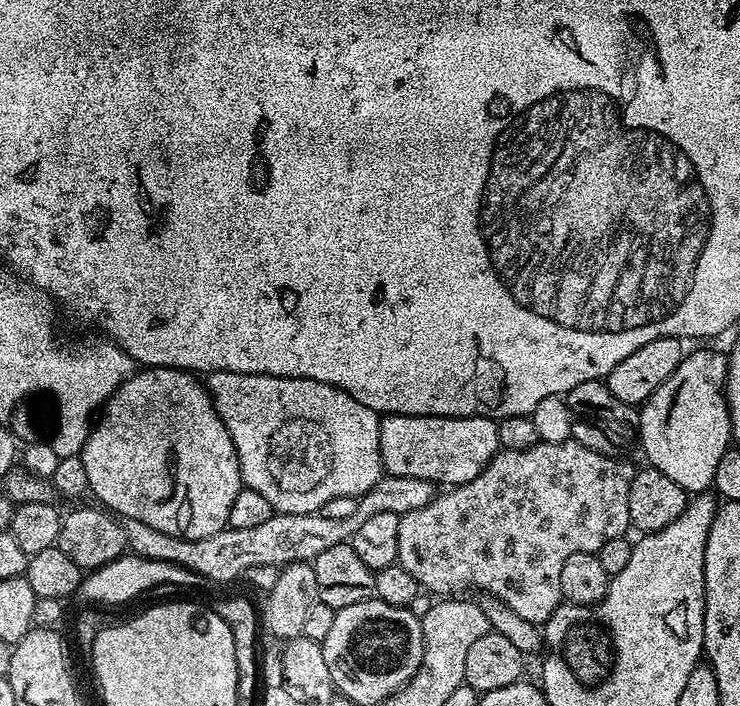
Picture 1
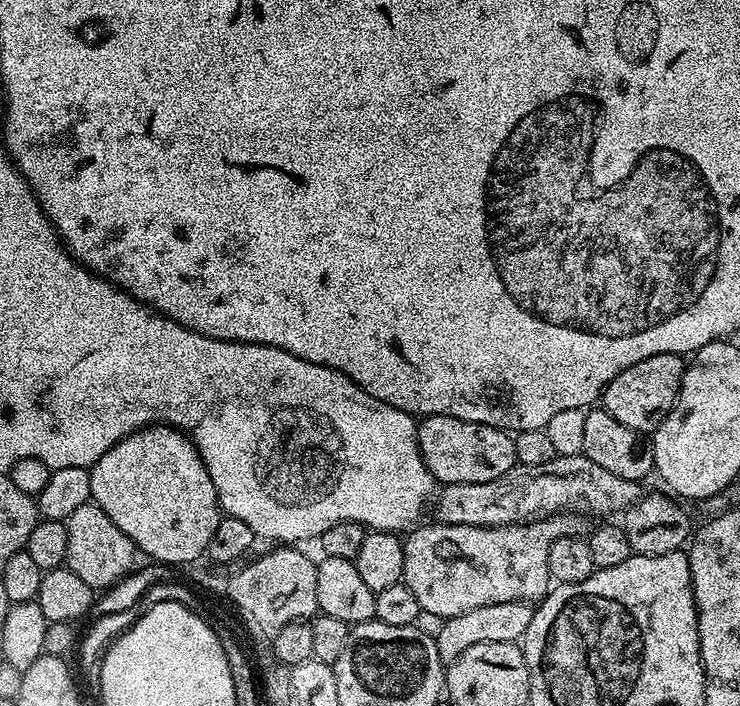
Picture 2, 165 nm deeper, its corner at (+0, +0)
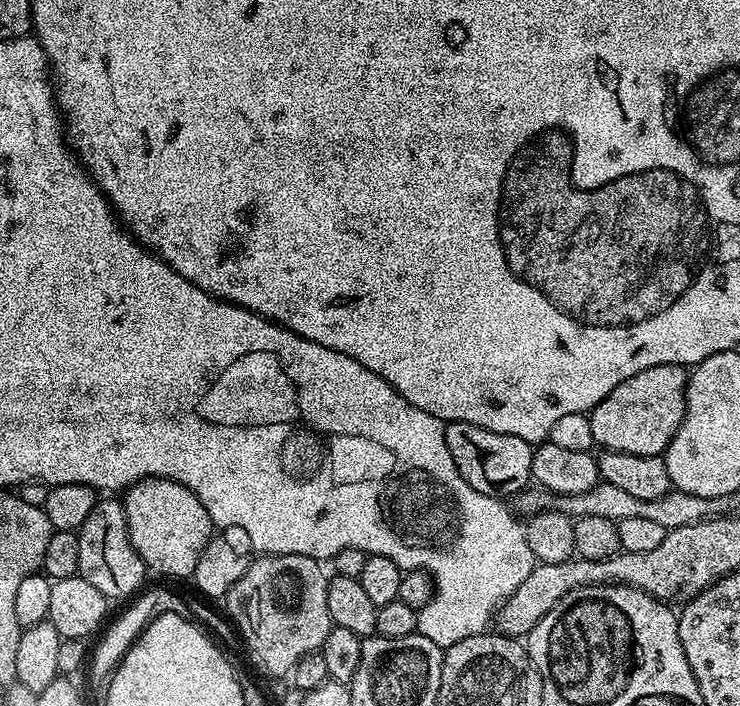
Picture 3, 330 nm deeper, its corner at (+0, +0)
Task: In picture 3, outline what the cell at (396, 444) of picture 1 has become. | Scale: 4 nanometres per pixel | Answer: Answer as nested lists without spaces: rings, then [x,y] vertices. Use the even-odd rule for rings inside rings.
[[[451,422],[444,429],[446,450],[458,466],[458,474],[484,496],[512,498],[525,491],[532,480],[533,445],[510,434],[498,434],[470,422]]]

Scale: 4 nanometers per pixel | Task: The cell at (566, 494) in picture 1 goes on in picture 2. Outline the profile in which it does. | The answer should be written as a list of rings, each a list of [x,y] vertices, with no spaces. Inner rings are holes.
[[[557,514],[527,524],[497,528],[421,523],[403,537],[402,582],[410,586],[414,598],[418,598],[420,610],[443,618],[498,602],[539,602],[548,595],[553,583],[548,565],[550,546],[554,546],[558,538],[581,535],[580,520],[576,514]]]

